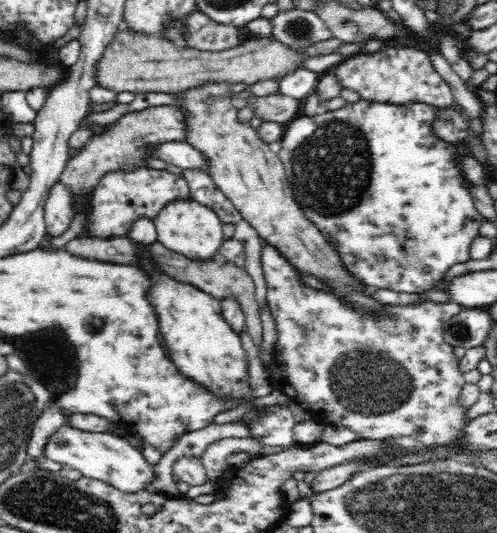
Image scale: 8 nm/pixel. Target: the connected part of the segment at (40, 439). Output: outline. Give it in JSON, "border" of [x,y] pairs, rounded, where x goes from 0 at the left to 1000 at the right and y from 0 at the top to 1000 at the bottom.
{"border":[[[101,758],[91,765],[80,784],[68,792],[56,841],[52,841],[52,859],[74,863],[89,859],[93,835],[101,829],[107,814],[131,797],[133,780],[113,760]]]}

